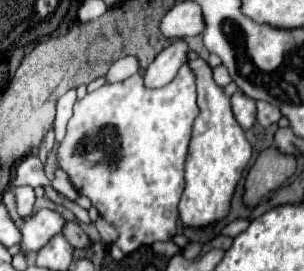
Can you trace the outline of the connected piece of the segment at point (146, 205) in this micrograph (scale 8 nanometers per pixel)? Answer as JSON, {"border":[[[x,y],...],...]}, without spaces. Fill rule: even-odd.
{"border":[[[187,63],[179,69],[177,77],[161,89],[145,87],[143,75],[135,73],[125,81],[105,83],[75,103],[73,117],[67,123],[67,135],[57,145],[57,165],[67,173],[79,195],[89,197],[99,215],[117,227],[117,247],[125,255],[143,245],[153,245],[155,241],[169,241],[171,235],[175,235],[179,219],[177,199],[181,199],[181,191],[185,187],[183,165],[197,111],[197,91]]]}

